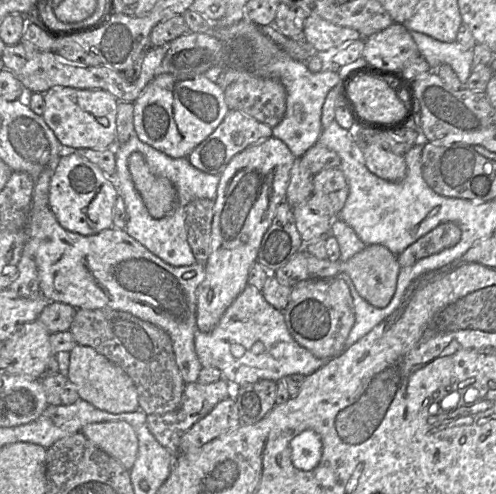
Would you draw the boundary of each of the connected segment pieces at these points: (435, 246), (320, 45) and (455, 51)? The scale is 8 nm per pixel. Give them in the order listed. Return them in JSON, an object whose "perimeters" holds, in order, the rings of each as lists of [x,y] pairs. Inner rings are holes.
{"perimeters":[[[[453,222],[441,223],[405,248],[397,256],[397,261],[400,267],[410,266],[422,258],[456,245],[460,238],[458,225]]],[[[307,16],[302,38],[315,49],[316,53],[325,53],[332,48],[359,40],[362,36],[353,28],[335,25],[318,16]]],[[[410,31],[419,54],[428,62],[432,71],[448,64],[464,85],[472,72],[473,50],[462,48],[455,42],[441,42],[426,34]]]]}

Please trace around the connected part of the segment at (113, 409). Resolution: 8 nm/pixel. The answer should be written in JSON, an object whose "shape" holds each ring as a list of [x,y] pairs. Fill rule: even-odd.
{"shape":[[[77,344],[70,352],[67,378],[76,386],[80,398],[99,410],[113,414],[139,410],[138,393],[132,378],[91,347]]]}

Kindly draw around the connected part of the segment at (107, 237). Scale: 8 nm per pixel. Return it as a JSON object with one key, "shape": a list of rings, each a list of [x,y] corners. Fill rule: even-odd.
{"shape":[[[49,207],[31,210],[26,225],[26,243],[23,251],[30,251],[35,260],[40,294],[49,302],[59,302],[75,309],[112,309],[133,316],[163,329],[171,338],[177,367],[185,383],[198,381],[202,365],[195,350],[197,332],[197,289],[205,278],[204,266],[196,262],[190,266],[175,267],[151,253],[124,229],[110,228],[91,236],[82,236],[65,230]]]}

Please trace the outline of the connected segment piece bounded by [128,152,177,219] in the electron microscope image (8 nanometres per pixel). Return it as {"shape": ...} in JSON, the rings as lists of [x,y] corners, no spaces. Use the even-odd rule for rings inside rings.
{"shape":[[[139,152],[130,154],[128,169],[151,217],[161,219],[167,216],[174,209],[177,199],[176,189],[171,181],[154,174]]]}

